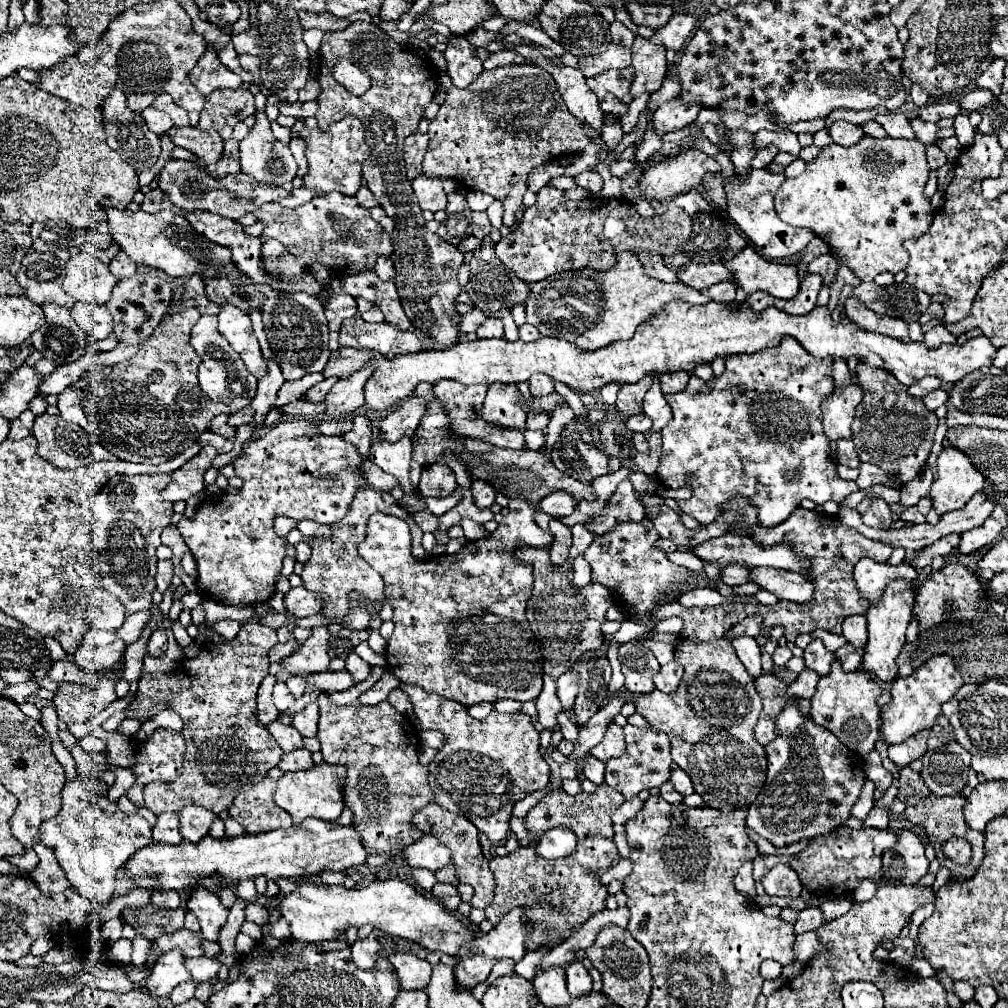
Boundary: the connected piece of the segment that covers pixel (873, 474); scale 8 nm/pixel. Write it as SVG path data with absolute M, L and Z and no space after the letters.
M863 462L859 466L859 478L857 478L857 486L861 490L869 490L871 486L875 484L883 484L883 486L889 486L889 488L903 488L903 486L897 486L897 478L893 478L893 474L889 472L883 472L881 468L869 464L869 462Z

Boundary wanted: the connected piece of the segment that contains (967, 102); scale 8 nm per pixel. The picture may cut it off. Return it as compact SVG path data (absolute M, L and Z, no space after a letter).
M975 88L971 92L967 92L959 106L961 110L969 110L969 112L975 112L975 110L981 110L985 106L989 106L993 102L993 92L991 90L983 90L983 88Z

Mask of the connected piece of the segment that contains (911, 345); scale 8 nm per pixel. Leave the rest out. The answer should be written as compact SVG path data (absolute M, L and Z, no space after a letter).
M671 302L667 308L655 312L653 318L643 322L637 328L637 334L631 340L615 340L605 348L587 352L559 338L539 338L535 342L507 342L507 340L475 340L475 342L459 342L447 350L421 350L405 356L397 356L393 360L381 358L373 354L373 350L353 350L339 348L331 352L325 370L321 372L325 378L349 378L353 372L361 370L369 358L377 362L373 370L373 378L365 384L365 404L371 410L391 410L399 400L409 398L419 382L439 382L439 380L457 380L461 384L491 384L491 382L525 382L531 374L543 372L553 380L565 382L569 388L579 392L593 392L607 382L627 384L637 382L645 374L657 372L677 372L683 370L693 374L695 366L701 362L711 362L715 356L731 356L731 354L755 354L765 348L779 346L783 336L793 336L809 354L815 358L849 358L855 356L869 366L883 368L893 374L901 384L911 386L923 376L935 376L943 382L955 384L969 372L991 366L991 358L995 354L989 338L979 336L967 340L963 346L945 344L941 348L929 348L923 342L903 342L889 336L881 336L875 332L865 332L857 328L849 318L839 320L837 324L831 318L829 308L815 306L805 316L791 316L775 306L765 308L763 312L753 312L749 304L739 302L707 302L703 306L689 306L689 302Z

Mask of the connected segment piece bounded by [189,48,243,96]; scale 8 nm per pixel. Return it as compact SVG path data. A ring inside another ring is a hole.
M207 48L205 54L197 60L189 78L199 88L199 92L205 96L209 96L217 88L239 88L243 84L241 76L237 76L229 68L225 68L219 62L217 52L211 48Z

